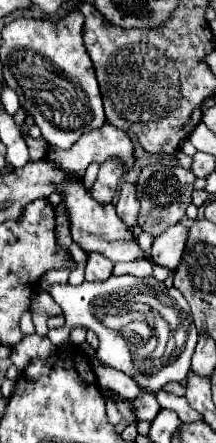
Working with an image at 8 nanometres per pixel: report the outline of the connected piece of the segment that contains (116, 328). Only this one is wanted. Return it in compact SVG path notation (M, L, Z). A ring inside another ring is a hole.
M109 276L103 282L83 282L79 286L71 286L71 284L55 284L51 286L51 296L53 300L61 306L63 316L65 316L65 326L60 329L49 330L47 337L55 345L58 346L69 339L70 332L77 326L83 326L87 330L93 330L99 336L99 350L97 350L97 360L109 364L115 370L121 370L123 374L131 376L137 384L141 384L145 388L145 392L135 398L135 408L137 408L137 418L139 420L153 420L157 416L157 412L161 410L161 406L155 400L157 390L163 388L163 384L167 382L183 382L187 378L187 372L191 368L191 356L197 344L197 328L189 310L189 304L185 300L185 296L177 290L177 288L167 288L163 282L155 280L155 278L135 278L135 276ZM167 306L183 306L183 352L179 356L179 360L175 360L177 356L167 356L167 362L161 356L161 348L159 348L159 330L157 330L157 322L163 320L167 322ZM169 358L175 360L175 364L169 364Z

